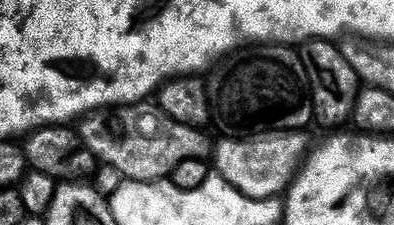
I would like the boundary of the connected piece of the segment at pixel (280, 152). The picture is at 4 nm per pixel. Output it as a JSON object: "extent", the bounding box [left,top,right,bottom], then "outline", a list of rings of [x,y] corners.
{"extent":[213,131,309,200],"outline":[[[306,131],[302,132],[270,132],[269,134],[265,134],[264,136],[250,136],[248,140],[232,140],[230,138],[220,139],[220,144],[213,148],[213,156],[215,152],[215,168],[214,171],[218,173],[218,175],[223,177],[225,182],[229,182],[230,184],[237,189],[243,196],[248,196],[249,198],[253,198],[254,200],[273,200],[279,197],[282,197],[284,193],[290,189],[297,173],[300,171],[301,165],[308,159],[309,156],[309,148],[307,152],[307,135]]]}

